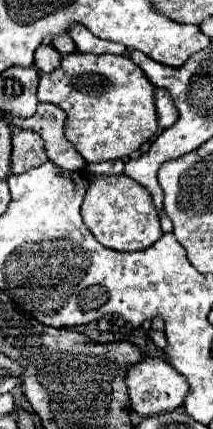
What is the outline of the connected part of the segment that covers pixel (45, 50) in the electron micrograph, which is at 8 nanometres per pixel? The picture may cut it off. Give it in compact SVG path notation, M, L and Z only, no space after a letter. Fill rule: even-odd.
M41 45L35 51L35 67L41 73L51 73L61 65L61 55L57 49L53 49L51 45Z

